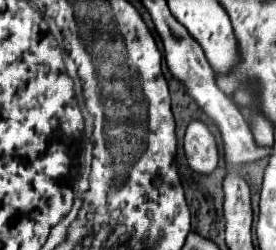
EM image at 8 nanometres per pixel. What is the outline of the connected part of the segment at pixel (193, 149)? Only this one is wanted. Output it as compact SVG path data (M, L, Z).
M191 121L185 133L185 155L189 167L197 173L211 173L217 167L219 151L213 133L207 129L203 121Z

